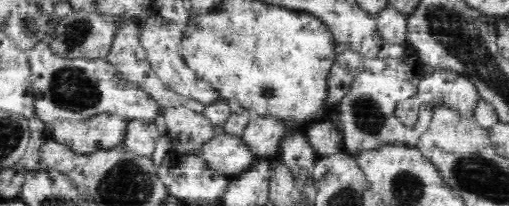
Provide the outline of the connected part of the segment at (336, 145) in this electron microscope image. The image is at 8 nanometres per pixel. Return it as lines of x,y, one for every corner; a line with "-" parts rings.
328,119
312,122
305,136
319,158
346,152
343,131

